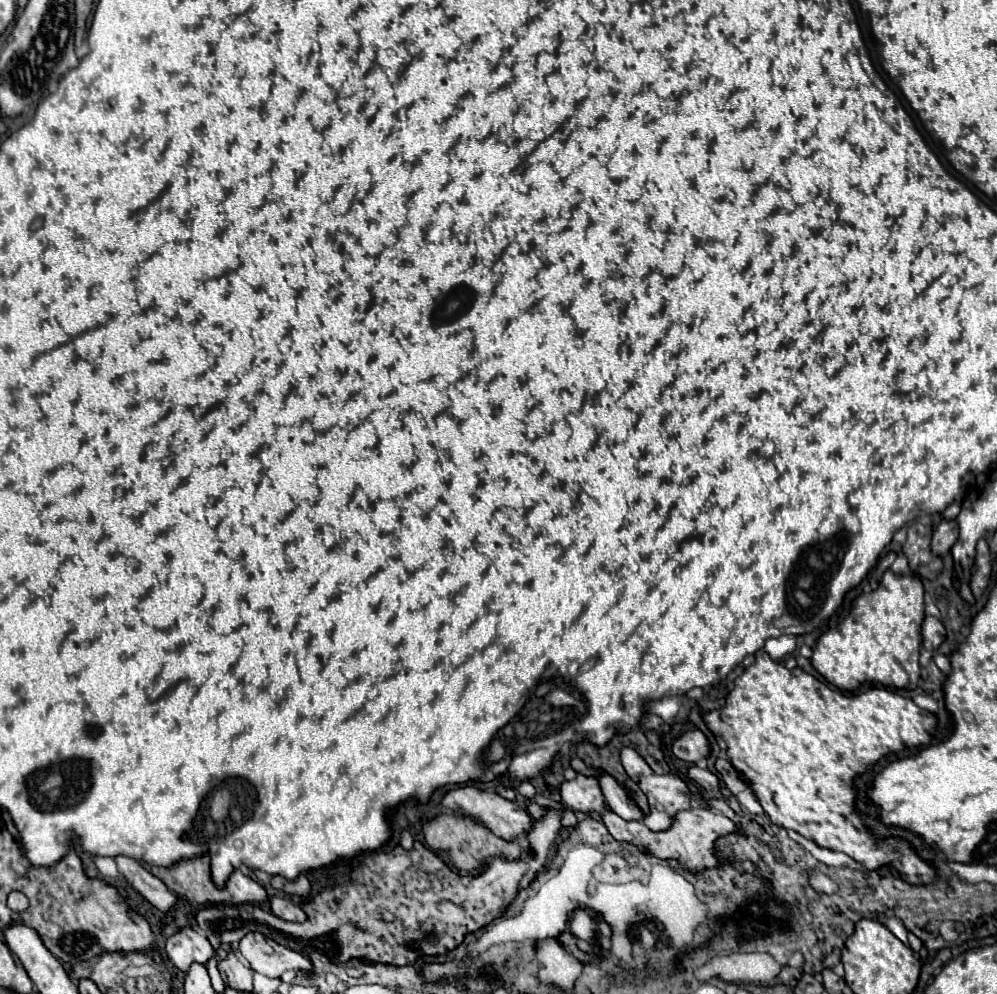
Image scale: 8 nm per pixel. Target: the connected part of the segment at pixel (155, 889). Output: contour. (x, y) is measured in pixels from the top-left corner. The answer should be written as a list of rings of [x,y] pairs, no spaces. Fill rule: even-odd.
[[[116,856],[114,862],[118,864],[118,870],[124,874],[128,884],[142,894],[154,908],[168,912],[176,904],[176,894],[172,894],[162,880],[152,876],[138,860],[128,856]]]

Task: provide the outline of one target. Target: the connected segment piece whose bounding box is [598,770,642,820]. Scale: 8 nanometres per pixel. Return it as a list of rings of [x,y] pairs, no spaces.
[[[598,770],[598,782],[600,782],[600,788],[604,792],[604,798],[606,798],[606,804],[610,810],[614,810],[616,814],[620,814],[622,818],[628,818],[628,820],[642,820],[642,810],[626,794],[622,784],[614,776],[610,776],[604,770]]]

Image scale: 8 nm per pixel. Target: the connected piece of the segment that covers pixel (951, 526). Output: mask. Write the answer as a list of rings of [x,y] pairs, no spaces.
[[[942,520],[938,524],[938,528],[934,530],[934,536],[932,536],[932,552],[938,556],[946,554],[954,546],[956,538],[958,538],[956,522],[954,520]]]

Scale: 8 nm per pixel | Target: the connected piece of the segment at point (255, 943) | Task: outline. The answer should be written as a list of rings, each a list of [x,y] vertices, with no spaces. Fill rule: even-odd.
[[[260,932],[246,934],[238,942],[238,950],[250,962],[252,970],[268,978],[280,978],[286,970],[296,970],[296,972],[312,970],[312,962],[306,956],[274,942],[272,938]]]

